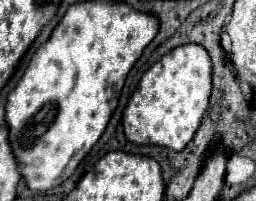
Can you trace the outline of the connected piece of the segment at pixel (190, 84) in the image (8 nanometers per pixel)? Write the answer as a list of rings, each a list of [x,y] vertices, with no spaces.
[[[188,43],[172,49],[168,55],[164,55],[160,61],[156,61],[140,79],[138,89],[128,99],[124,113],[122,113],[122,127],[128,141],[136,145],[160,145],[168,147],[172,151],[182,151],[194,137],[200,119],[204,111],[208,109],[210,99],[210,87],[212,87],[212,61],[204,47]]]

